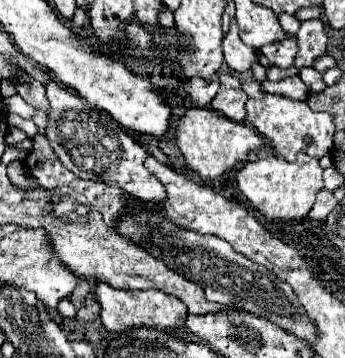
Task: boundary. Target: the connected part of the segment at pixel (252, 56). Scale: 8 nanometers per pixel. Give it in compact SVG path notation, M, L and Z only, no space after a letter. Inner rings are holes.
M234 17L230 21L230 31L226 33L226 37L222 41L222 49L224 49L226 63L232 71L246 73L246 71L252 71L254 63L258 63L260 51L242 43L242 39L238 37L238 24Z

